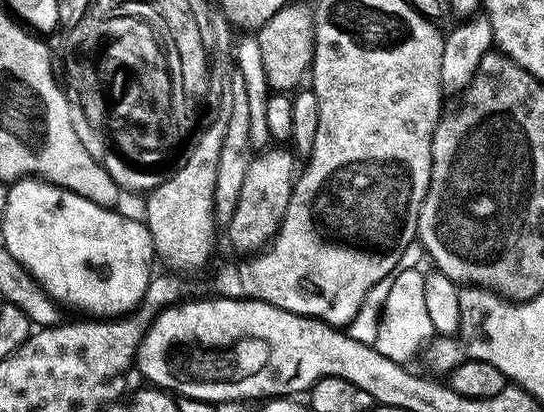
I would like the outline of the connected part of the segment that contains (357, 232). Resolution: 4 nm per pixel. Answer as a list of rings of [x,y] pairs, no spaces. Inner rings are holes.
[[[330,21],[330,25],[326,25],[326,29],[322,29],[322,25],[314,25],[314,64],[312,66],[312,78],[314,77],[314,82],[312,82],[312,88],[316,95],[316,103],[320,103],[320,123],[316,123],[316,139],[312,143],[312,151],[310,152],[309,157],[305,158],[303,165],[306,166],[304,166],[303,169],[301,166],[300,172],[297,174],[294,182],[294,190],[288,199],[288,211],[284,211],[284,219],[280,223],[277,235],[274,236],[269,245],[264,249],[255,252],[253,255],[247,256],[250,257],[247,261],[242,261],[239,265],[226,265],[223,267],[222,274],[220,274],[214,281],[215,287],[218,288],[215,290],[217,290],[221,296],[237,297],[247,301],[263,301],[272,307],[278,307],[289,313],[295,313],[297,317],[320,320],[322,324],[331,327],[349,326],[350,320],[356,315],[356,311],[360,311],[360,303],[364,303],[364,295],[368,295],[368,291],[372,291],[372,287],[376,287],[376,283],[380,283],[380,279],[391,276],[391,274],[395,272],[397,264],[400,263],[400,257],[404,254],[404,249],[409,245],[415,244],[418,236],[418,212],[422,206],[424,195],[428,191],[428,183],[430,182],[430,176],[432,175],[432,135],[434,134],[434,128],[438,125],[438,120],[442,118],[444,112],[444,104],[442,105],[444,90],[442,87],[442,80],[440,79],[440,59],[444,59],[444,33],[443,30],[434,23],[430,24],[430,33],[408,33],[408,41],[406,41],[404,45],[400,45],[396,51],[360,51],[360,49],[356,51],[354,47],[350,47],[350,39],[348,39],[344,33],[340,33],[340,31],[336,31],[336,29],[332,27],[332,21]],[[322,33],[330,33],[330,37],[326,37],[326,49],[322,49]],[[400,77],[402,77],[402,79],[404,79],[404,77],[408,79],[408,81],[406,81],[406,87],[410,87],[410,89],[406,89],[406,91],[408,91],[406,95],[402,95],[402,97],[396,99],[396,93],[394,93],[390,87],[394,87],[396,79],[400,79]]]

